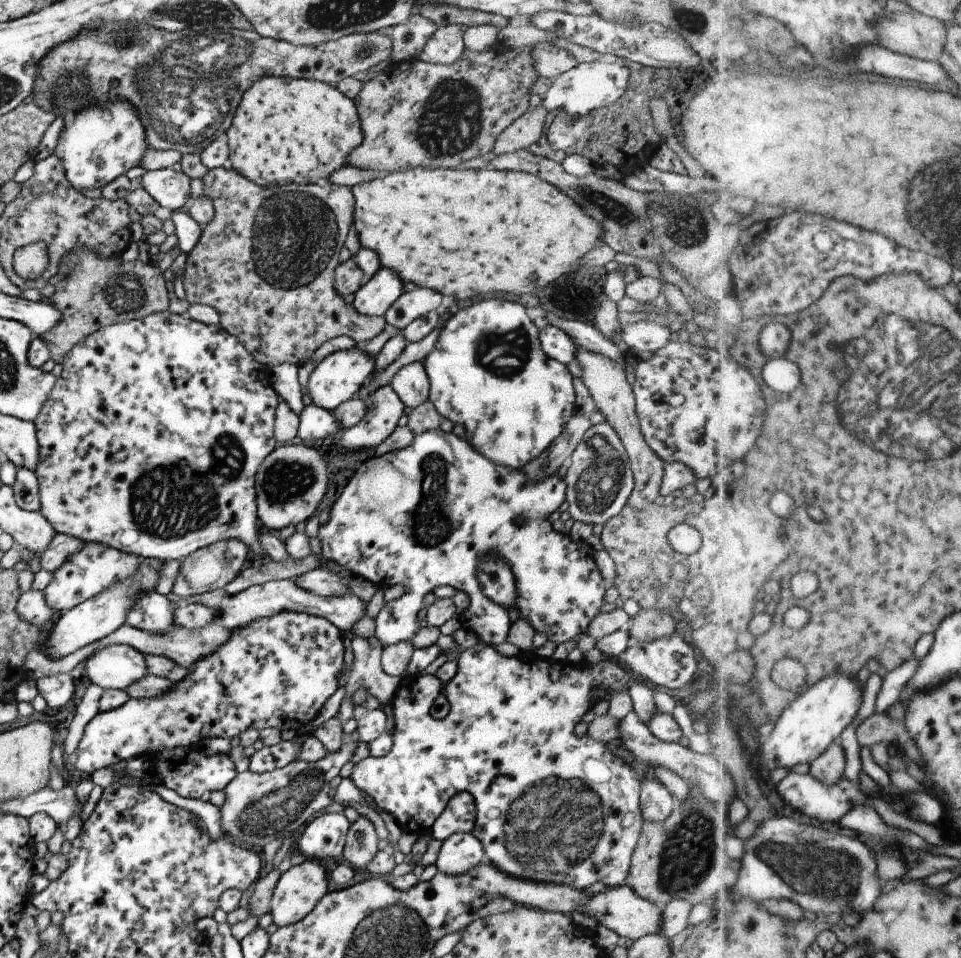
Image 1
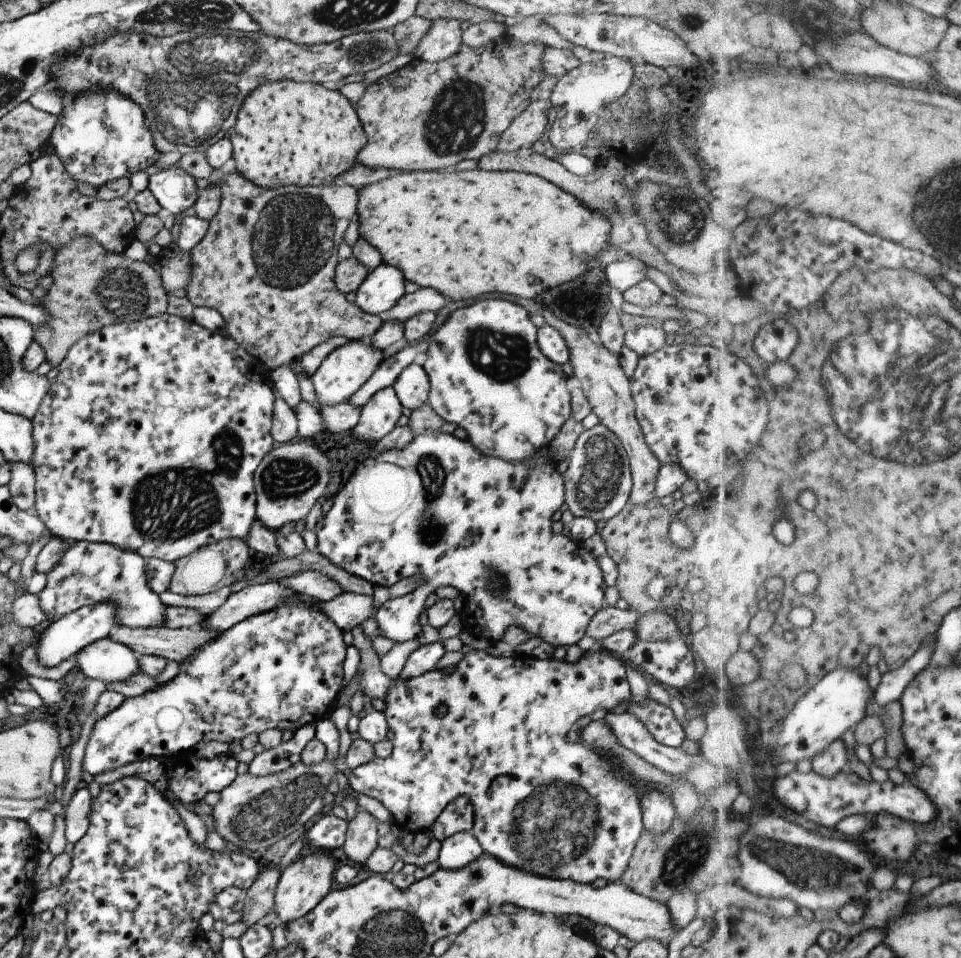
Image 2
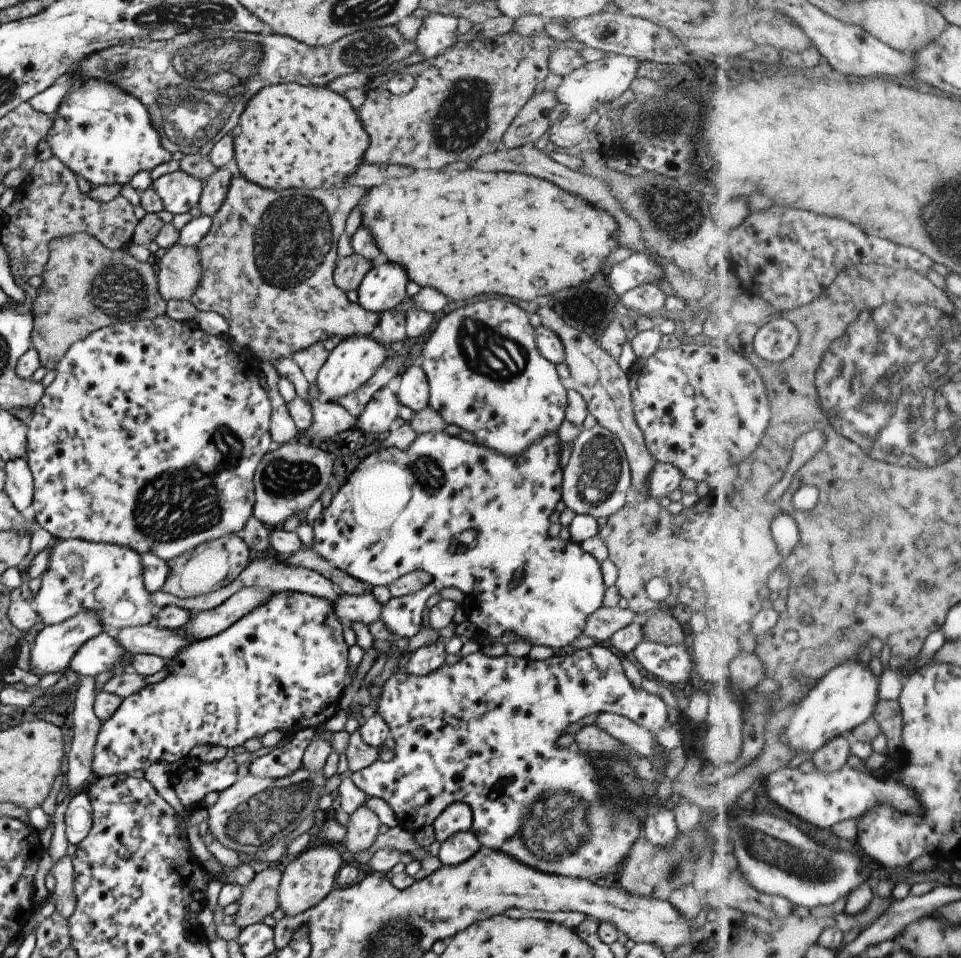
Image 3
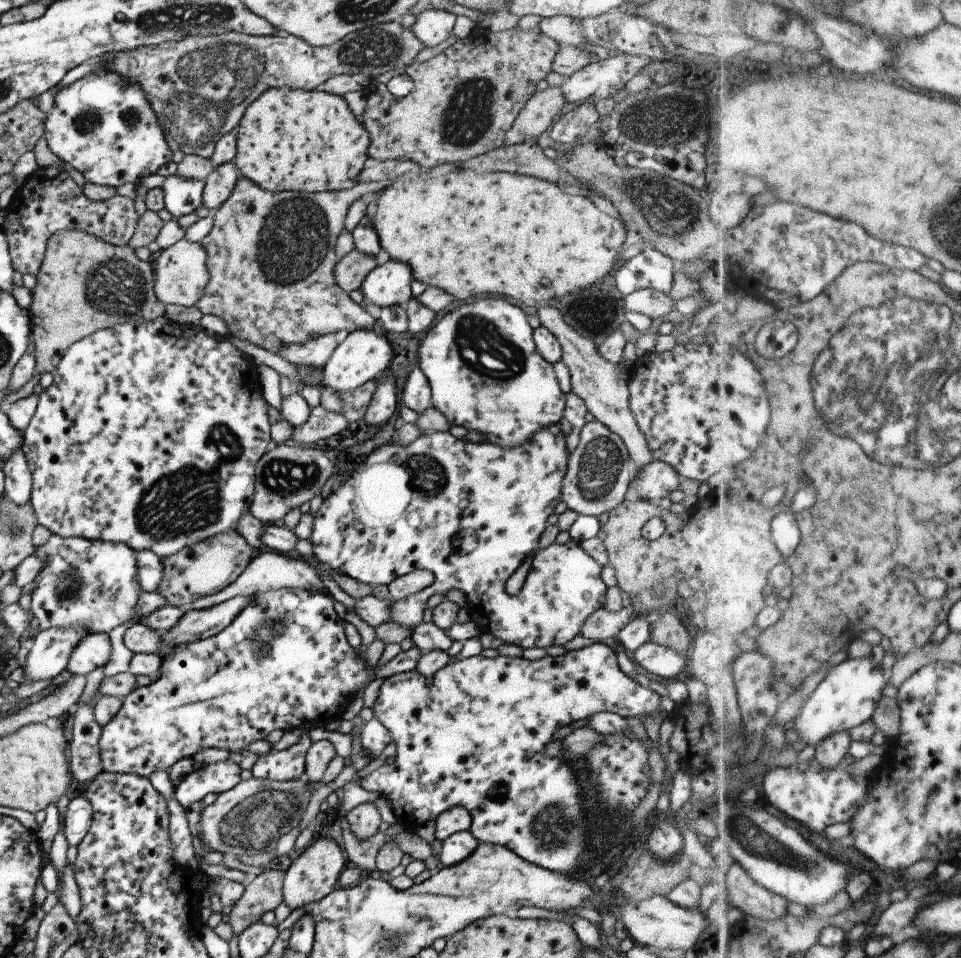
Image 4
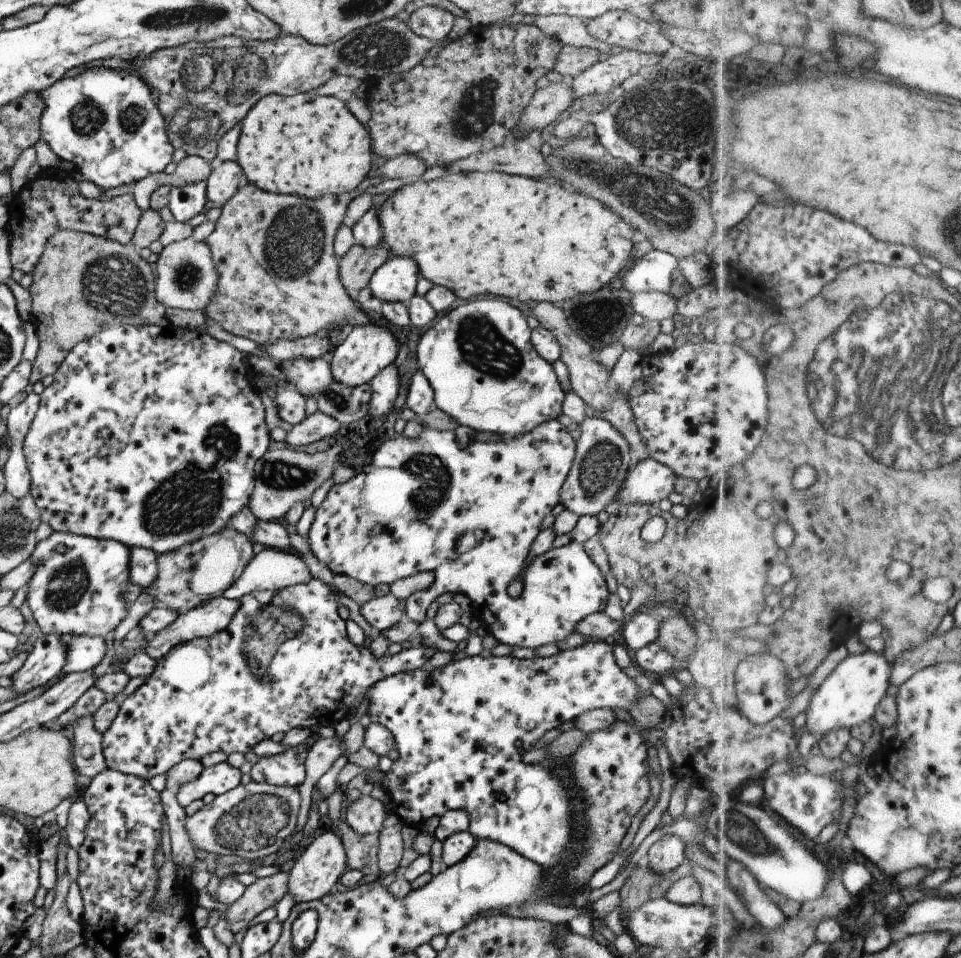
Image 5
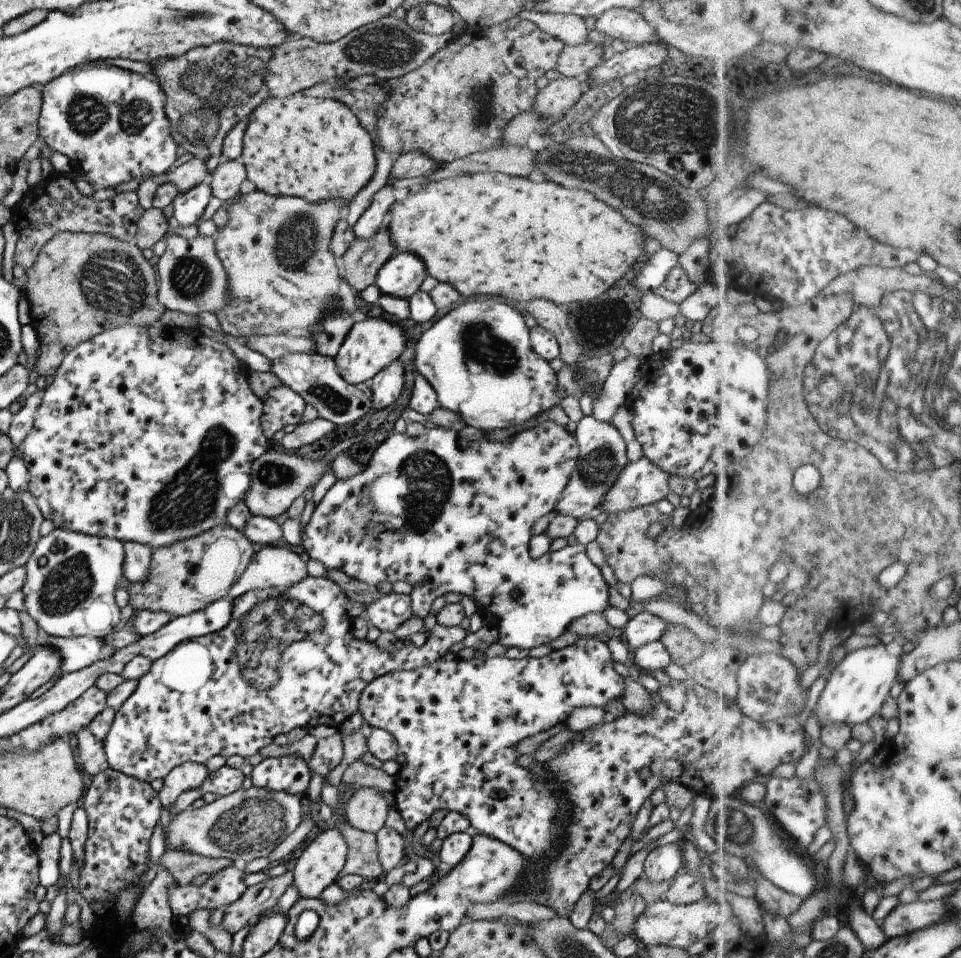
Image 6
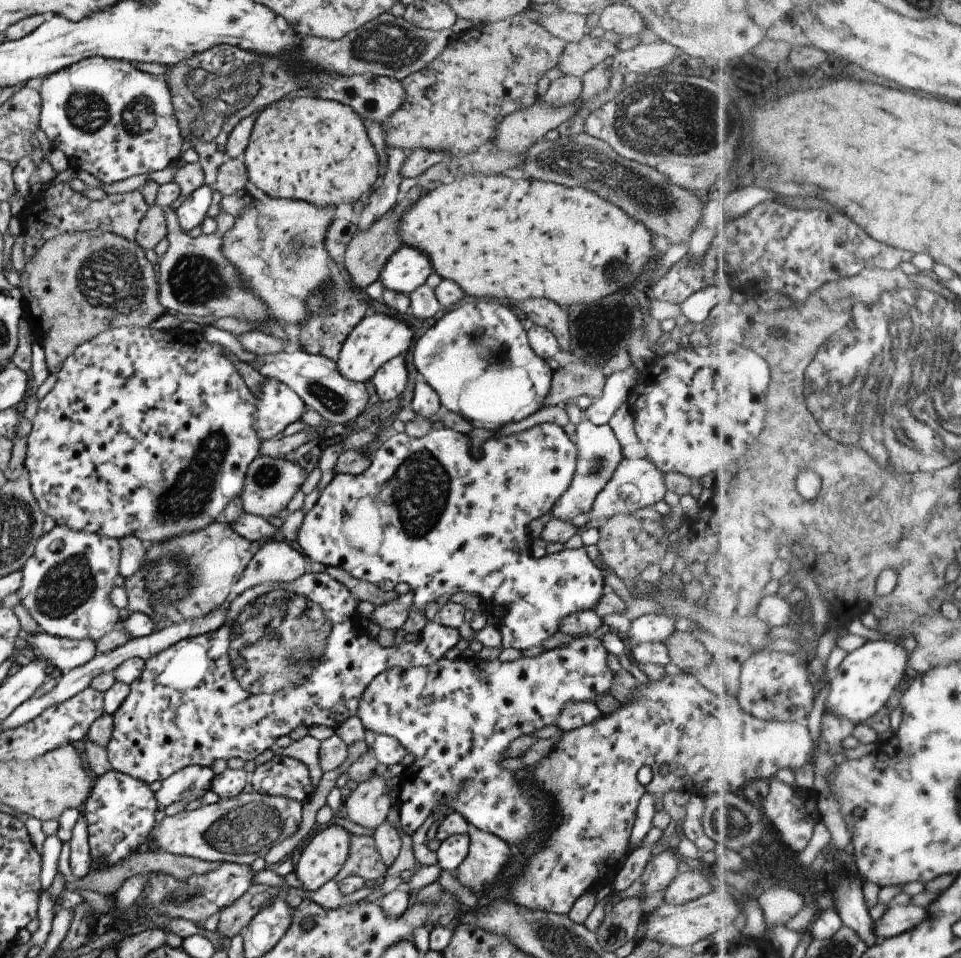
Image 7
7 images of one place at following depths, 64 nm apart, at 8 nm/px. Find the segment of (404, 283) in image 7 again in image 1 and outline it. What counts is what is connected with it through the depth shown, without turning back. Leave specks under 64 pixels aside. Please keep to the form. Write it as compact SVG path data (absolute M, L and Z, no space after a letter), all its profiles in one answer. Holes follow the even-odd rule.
M380 267L354 293L351 306L361 315L382 316L403 292L399 276L389 268Z

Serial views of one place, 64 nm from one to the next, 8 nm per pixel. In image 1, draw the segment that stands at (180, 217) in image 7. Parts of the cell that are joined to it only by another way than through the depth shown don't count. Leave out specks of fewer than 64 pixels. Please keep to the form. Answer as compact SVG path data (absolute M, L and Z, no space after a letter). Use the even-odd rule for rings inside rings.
M171 167L147 171L138 177L137 182L137 186L143 188L158 206L171 212L190 203L189 178Z

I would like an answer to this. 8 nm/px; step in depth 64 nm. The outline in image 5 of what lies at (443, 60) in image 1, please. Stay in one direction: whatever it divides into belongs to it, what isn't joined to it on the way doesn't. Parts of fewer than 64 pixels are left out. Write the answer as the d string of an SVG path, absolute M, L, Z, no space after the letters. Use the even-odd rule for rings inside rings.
M422 6L409 15L406 24L416 35L439 42L451 30L453 19L454 16L442 8Z

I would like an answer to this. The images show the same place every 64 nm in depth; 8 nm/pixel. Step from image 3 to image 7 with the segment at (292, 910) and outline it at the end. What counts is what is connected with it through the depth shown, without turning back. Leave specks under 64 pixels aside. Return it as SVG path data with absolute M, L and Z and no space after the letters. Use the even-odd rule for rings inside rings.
M330 822L327 827L317 832L301 852L299 860L293 868L303 890L313 891L334 878L347 858L350 845L350 833L339 824Z

